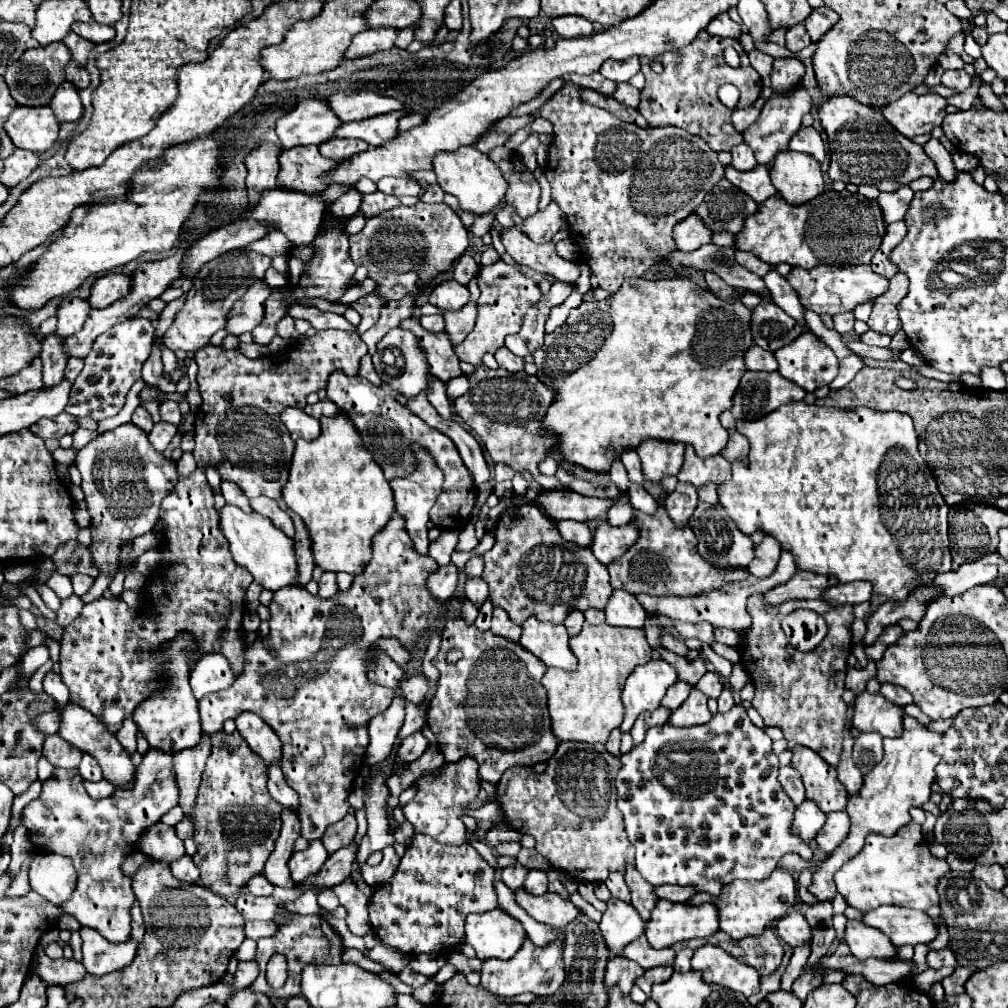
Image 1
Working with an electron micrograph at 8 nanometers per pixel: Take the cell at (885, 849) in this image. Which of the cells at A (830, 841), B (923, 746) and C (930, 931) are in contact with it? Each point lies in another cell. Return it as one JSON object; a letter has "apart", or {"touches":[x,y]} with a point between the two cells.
{"A":"apart","B":{"touches":[862,848]},"C":{"touches":[896,905]}}

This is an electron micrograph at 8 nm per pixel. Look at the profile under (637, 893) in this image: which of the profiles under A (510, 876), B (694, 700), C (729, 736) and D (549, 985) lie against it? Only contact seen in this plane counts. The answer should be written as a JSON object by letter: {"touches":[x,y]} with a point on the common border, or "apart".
{"A":"apart","B":"apart","C":{"touches":[642,877]},"D":"apart"}

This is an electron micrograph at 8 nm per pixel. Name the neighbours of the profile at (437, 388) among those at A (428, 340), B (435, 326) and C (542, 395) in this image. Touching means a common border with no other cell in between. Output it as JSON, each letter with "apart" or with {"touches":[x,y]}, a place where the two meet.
{"A":{"touches":[437,378]},"B":"apart","C":{"touches":[452,411]}}

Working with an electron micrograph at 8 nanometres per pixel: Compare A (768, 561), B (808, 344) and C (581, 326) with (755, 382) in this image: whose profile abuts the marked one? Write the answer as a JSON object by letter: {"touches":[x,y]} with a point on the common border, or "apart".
{"A":"apart","B":{"touches":[792,381]},"C":{"touches":[736,389]}}

